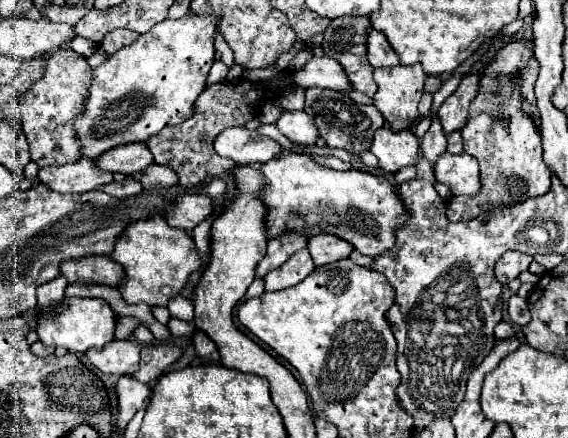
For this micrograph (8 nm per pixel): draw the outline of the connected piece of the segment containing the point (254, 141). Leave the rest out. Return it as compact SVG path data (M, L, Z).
M232 127L228 131L222 131L214 139L214 151L220 157L232 159L236 165L246 165L270 161L282 151L282 147L270 137L260 135L258 131L250 131L246 127Z

